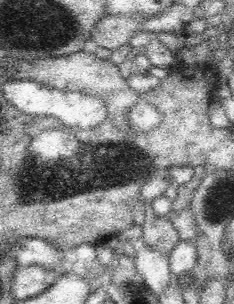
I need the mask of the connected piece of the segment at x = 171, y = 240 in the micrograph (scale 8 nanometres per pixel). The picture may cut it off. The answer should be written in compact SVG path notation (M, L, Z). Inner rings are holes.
M145 203L145 219L140 223L143 236L139 241L168 254L180 242L180 235L167 216L158 216L151 203Z

